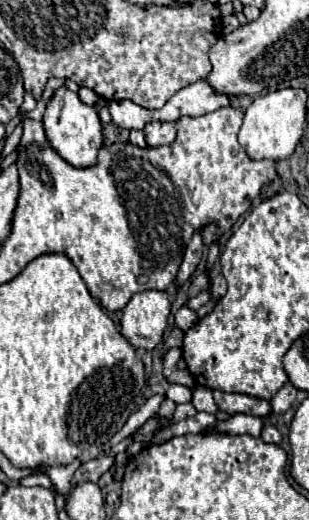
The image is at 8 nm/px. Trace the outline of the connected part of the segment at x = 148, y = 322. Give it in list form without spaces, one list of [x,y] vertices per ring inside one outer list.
[[[165,291],[135,293],[121,315],[121,335],[135,347],[151,351],[167,327],[171,303]]]

